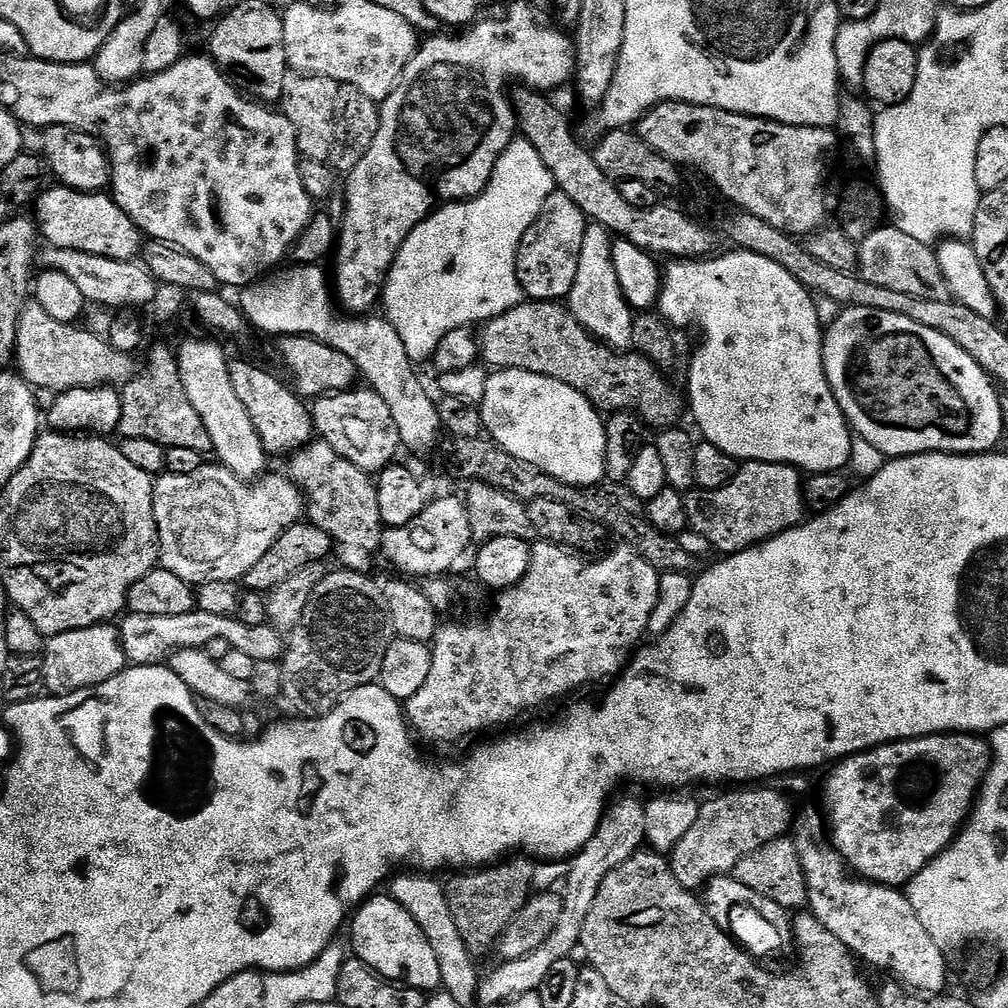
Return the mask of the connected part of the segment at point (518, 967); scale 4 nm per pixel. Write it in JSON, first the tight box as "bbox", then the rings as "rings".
{"bbox":[479,796,644,1005],"rings":[[[624,796],[616,805],[613,803],[611,807],[604,813],[604,817],[600,820],[600,825],[595,834],[590,838],[590,842],[580,852],[569,861],[569,872],[564,877],[565,888],[562,888],[562,899],[564,905],[560,911],[558,922],[554,926],[554,930],[544,939],[538,947],[532,952],[525,952],[517,955],[517,960],[508,960],[505,964],[500,964],[488,977],[486,975],[479,981],[479,991],[482,998],[488,1004],[503,1005],[505,1001],[515,1001],[517,998],[528,998],[532,992],[535,993],[542,986],[542,982],[546,978],[546,974],[550,974],[550,966],[554,966],[554,962],[559,960],[567,960],[573,955],[572,951],[577,951],[582,934],[582,926],[585,925],[586,915],[593,908],[594,899],[597,898],[598,890],[601,889],[601,883],[604,881],[605,875],[610,868],[615,867],[631,849],[628,841],[624,840],[632,831],[641,827],[644,819],[644,804],[636,801],[632,796]]]}

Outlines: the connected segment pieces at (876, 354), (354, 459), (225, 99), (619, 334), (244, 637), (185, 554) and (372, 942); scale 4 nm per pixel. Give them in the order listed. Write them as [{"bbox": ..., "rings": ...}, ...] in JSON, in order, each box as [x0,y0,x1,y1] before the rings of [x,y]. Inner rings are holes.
[{"bbox":[823,307,1006,458],"rings":[[[845,307],[843,311],[836,316],[835,319],[827,325],[826,331],[823,333],[824,341],[824,371],[828,373],[828,387],[836,396],[838,406],[844,412],[844,416],[848,419],[851,431],[857,437],[860,436],[865,440],[863,442],[869,449],[875,449],[882,453],[886,458],[899,458],[902,456],[917,456],[920,452],[950,452],[957,456],[970,456],[973,454],[987,454],[1000,444],[996,438],[996,428],[1006,428],[1003,424],[1003,416],[1006,412],[996,412],[996,405],[1002,400],[975,400],[969,399],[973,393],[976,397],[980,396],[980,392],[990,390],[994,387],[993,381],[986,375],[982,366],[978,366],[978,362],[974,362],[974,358],[970,358],[970,354],[966,354],[966,350],[962,350],[948,336],[937,335],[935,337],[936,345],[933,346],[932,352],[936,355],[936,360],[932,357],[932,352],[928,349],[928,344],[919,336],[921,333],[906,332],[904,330],[896,330],[893,328],[893,317],[888,314],[881,315],[879,311],[873,308],[853,308]]]},{"bbox":[312,389,400,474],"rings":[[[358,389],[317,397],[312,406],[313,427],[319,435],[322,434],[323,443],[333,448],[346,464],[352,464],[367,474],[378,474],[393,463],[400,438],[380,414],[388,408],[387,399],[373,389]]]},{"bbox":[17,55,314,290],"rings":[[[185,55],[176,65],[162,70],[156,75],[145,75],[127,86],[116,89],[107,88],[106,81],[96,73],[91,63],[60,64],[41,61],[40,70],[44,74],[39,79],[37,88],[30,91],[30,98],[20,104],[17,119],[25,126],[34,126],[37,130],[53,128],[55,124],[65,124],[76,132],[85,132],[87,136],[96,137],[97,141],[106,149],[112,165],[112,179],[110,181],[110,195],[122,211],[135,222],[145,237],[161,240],[162,245],[188,252],[198,262],[205,263],[213,271],[221,285],[229,284],[233,290],[239,290],[254,280],[261,279],[265,274],[271,273],[276,264],[284,255],[289,255],[290,249],[295,245],[297,238],[304,233],[304,227],[309,224],[314,215],[313,198],[306,192],[302,184],[300,165],[302,157],[300,149],[296,146],[296,128],[287,116],[279,111],[271,112],[254,101],[244,101],[240,92],[231,84],[233,81],[222,71],[215,60],[204,56]]]},{"bbox":[566,258,634,346],"rings":[[[589,258],[581,259],[578,266],[578,272],[575,274],[574,285],[571,286],[571,294],[566,297],[566,308],[577,324],[588,334],[607,345],[624,344],[626,346],[631,343],[632,338],[632,321],[634,319],[633,309],[628,305],[627,299],[620,280],[617,278],[615,268],[611,261],[605,260],[588,260]]]},{"bbox":[119,608,286,666],"rings":[[[197,608],[190,614],[180,615],[138,615],[129,613],[119,627],[121,644],[125,657],[136,666],[157,664],[165,661],[172,652],[182,648],[206,648],[216,640],[226,642],[229,647],[241,650],[258,662],[272,662],[279,659],[286,647],[283,633],[269,623],[246,624],[237,617],[211,614]]]},{"bbox":[152,462,305,586],"rings":[[[212,462],[209,468],[208,466],[209,464],[207,466],[201,466],[194,470],[193,473],[168,474],[168,476],[166,476],[167,474],[161,475],[155,481],[152,489],[152,509],[154,510],[154,518],[156,519],[156,538],[160,545],[162,567],[170,570],[174,574],[178,574],[178,578],[182,578],[187,584],[193,586],[201,586],[212,582],[226,582],[227,580],[243,581],[245,574],[262,558],[262,554],[266,554],[266,550],[270,550],[270,546],[274,544],[276,539],[290,525],[297,523],[303,517],[300,515],[304,512],[305,497],[302,495],[301,489],[287,475],[268,476],[269,474],[264,474],[255,482],[245,482],[239,476],[234,475],[229,468],[225,468],[219,463]]]},{"bbox":[350,894,441,994],"rings":[[[376,894],[365,900],[351,917],[350,928],[352,924],[352,948],[356,951],[353,952],[355,959],[361,960],[366,966],[373,968],[385,980],[417,988],[425,994],[435,993],[441,987],[441,976],[438,955],[434,952],[431,942],[427,940],[424,930],[420,928],[414,917],[399,902],[393,900],[391,895],[380,895]]]}]

